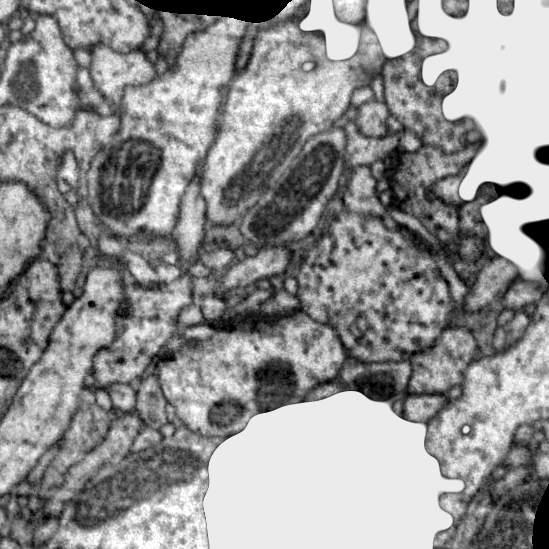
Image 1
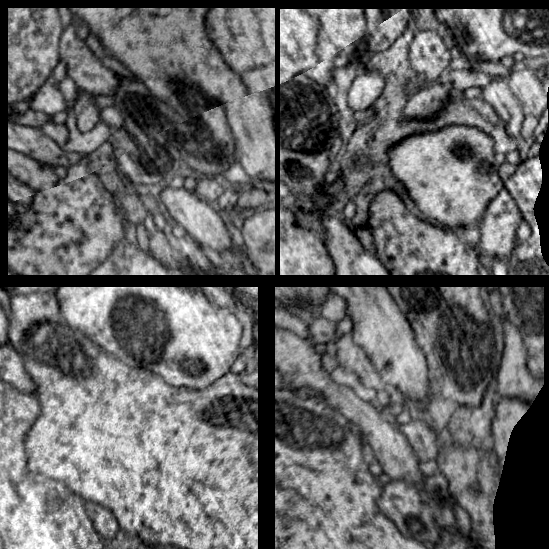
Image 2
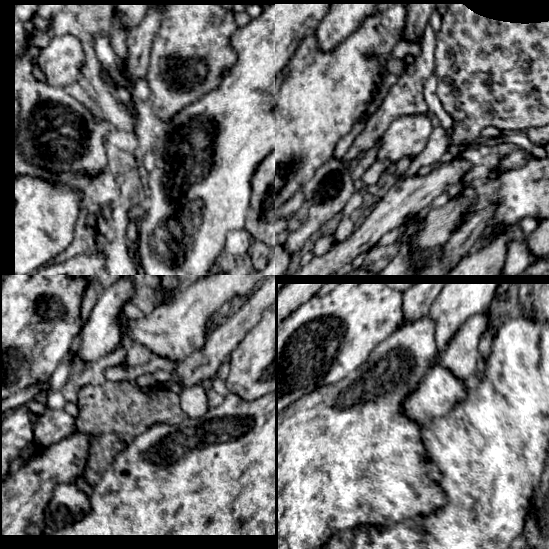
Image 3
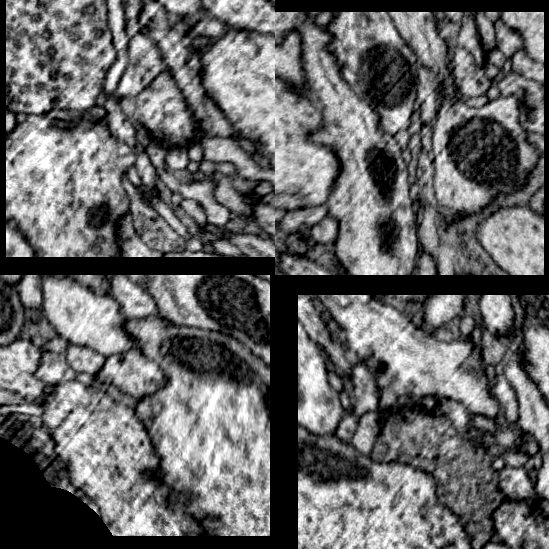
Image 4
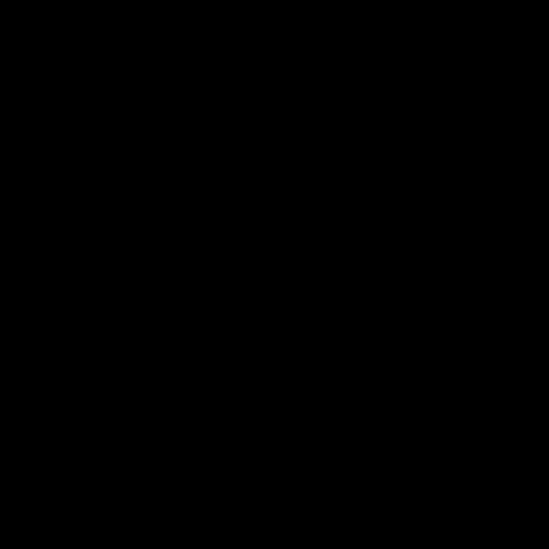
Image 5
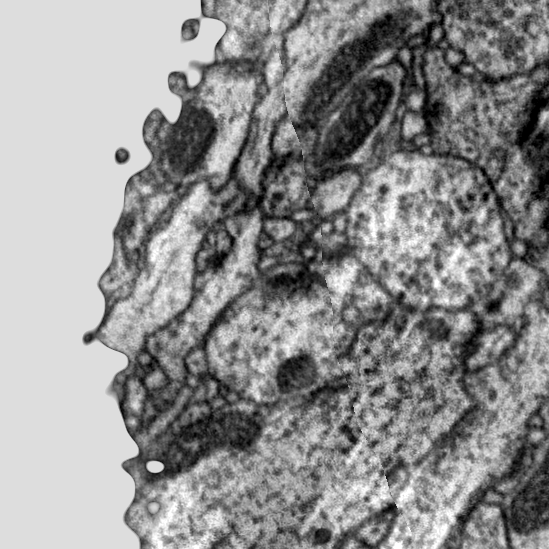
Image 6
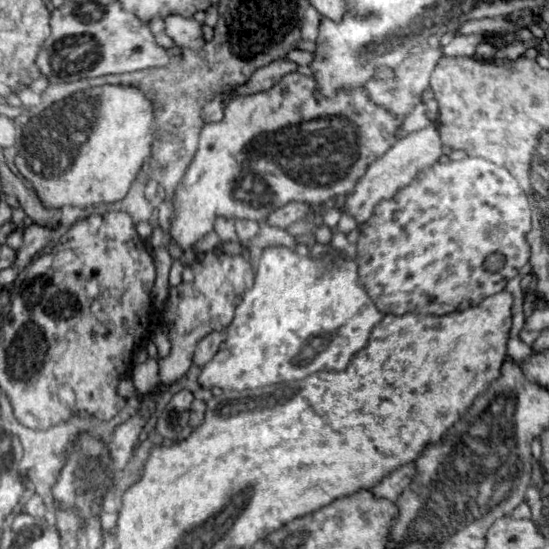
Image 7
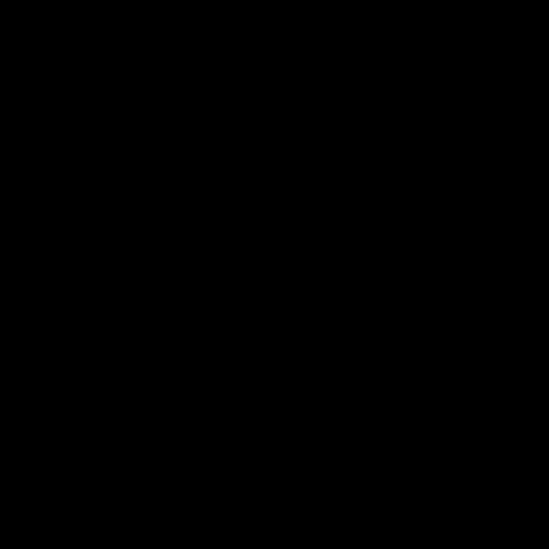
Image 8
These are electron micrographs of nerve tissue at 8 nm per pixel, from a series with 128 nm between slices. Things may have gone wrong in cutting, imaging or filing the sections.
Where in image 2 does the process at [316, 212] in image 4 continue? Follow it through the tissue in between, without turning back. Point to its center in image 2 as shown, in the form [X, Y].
[206, 189]

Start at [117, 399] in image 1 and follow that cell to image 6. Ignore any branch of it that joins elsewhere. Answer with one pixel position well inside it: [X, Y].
[195, 363]

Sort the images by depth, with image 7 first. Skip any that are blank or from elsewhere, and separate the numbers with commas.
7, 6, 1, 2, 3, 4

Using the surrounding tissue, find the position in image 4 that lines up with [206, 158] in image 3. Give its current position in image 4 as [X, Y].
[366, 153]

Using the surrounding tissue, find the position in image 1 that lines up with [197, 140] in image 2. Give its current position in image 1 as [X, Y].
[225, 211]

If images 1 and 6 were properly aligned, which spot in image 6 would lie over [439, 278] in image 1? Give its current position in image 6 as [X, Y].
[489, 221]

